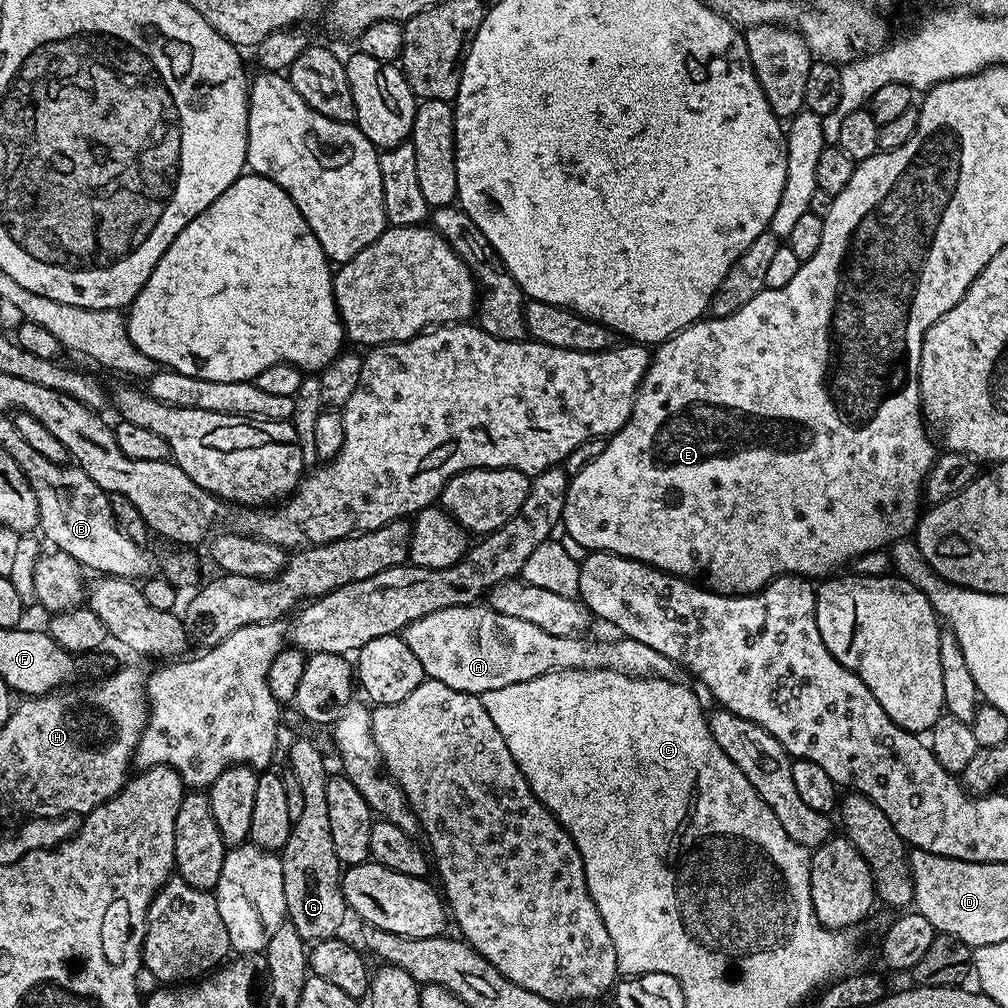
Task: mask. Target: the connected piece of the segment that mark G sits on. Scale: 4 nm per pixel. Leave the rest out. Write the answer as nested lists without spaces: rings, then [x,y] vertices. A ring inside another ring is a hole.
[[[296,740],[288,748],[287,771],[297,780],[303,797],[303,813],[298,820],[292,822],[290,838],[286,838],[286,846],[279,853],[282,862],[282,886],[286,890],[287,923],[298,930],[298,934],[306,942],[330,940],[341,935],[340,927],[344,924],[344,886],[342,883],[342,865],[338,854],[334,854],[334,837],[330,835],[330,809],[326,806],[326,786],[330,769],[324,765],[324,756],[320,748],[312,740]]]

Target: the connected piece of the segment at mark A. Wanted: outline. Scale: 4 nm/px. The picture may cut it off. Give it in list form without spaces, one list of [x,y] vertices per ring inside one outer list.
[[[484,602],[434,610],[434,614],[426,614],[413,624],[405,625],[402,638],[406,646],[414,650],[414,658],[422,662],[427,679],[446,682],[450,690],[462,690],[472,696],[502,690],[502,686],[514,686],[518,682],[530,682],[530,678],[564,669],[614,670],[627,676],[659,676],[662,680],[671,680],[678,672],[676,664],[666,658],[666,654],[658,654],[658,650],[637,640],[596,641],[583,640],[585,637],[580,634],[546,634],[539,626],[495,612]]]

